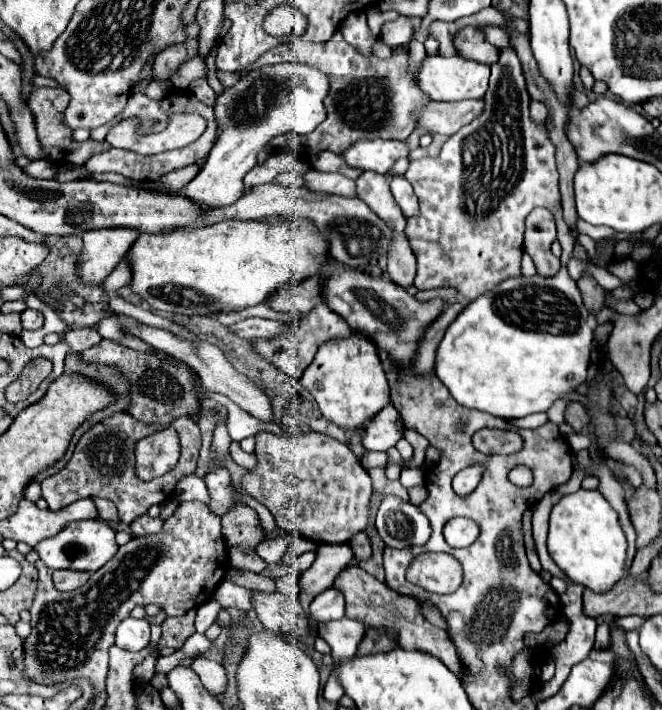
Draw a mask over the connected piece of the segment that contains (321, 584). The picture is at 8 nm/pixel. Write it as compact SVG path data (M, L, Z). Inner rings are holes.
M349 543L341 545L319 545L315 563L301 571L299 575L299 591L307 595L319 595L333 587L335 575L339 575L339 567L347 567L353 559L353 551Z

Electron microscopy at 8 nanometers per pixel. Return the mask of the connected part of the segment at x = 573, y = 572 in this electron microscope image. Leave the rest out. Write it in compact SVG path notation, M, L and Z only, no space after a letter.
M579 489L577 493L559 499L549 517L547 549L557 567L573 583L585 585L593 591L607 591L607 587L613 587L625 571L627 539L621 531L615 509L599 491Z

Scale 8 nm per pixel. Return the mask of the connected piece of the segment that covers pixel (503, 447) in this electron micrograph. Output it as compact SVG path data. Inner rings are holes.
M481 429L473 435L473 445L477 451L493 455L493 453L517 453L523 447L523 439L515 431L501 429Z

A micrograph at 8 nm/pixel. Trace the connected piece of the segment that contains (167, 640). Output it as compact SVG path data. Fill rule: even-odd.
M195 609L187 611L181 617L167 617L163 621L163 633L161 633L161 639L157 643L157 649L161 649L161 647L181 649L185 639L195 633L193 621L195 621Z

